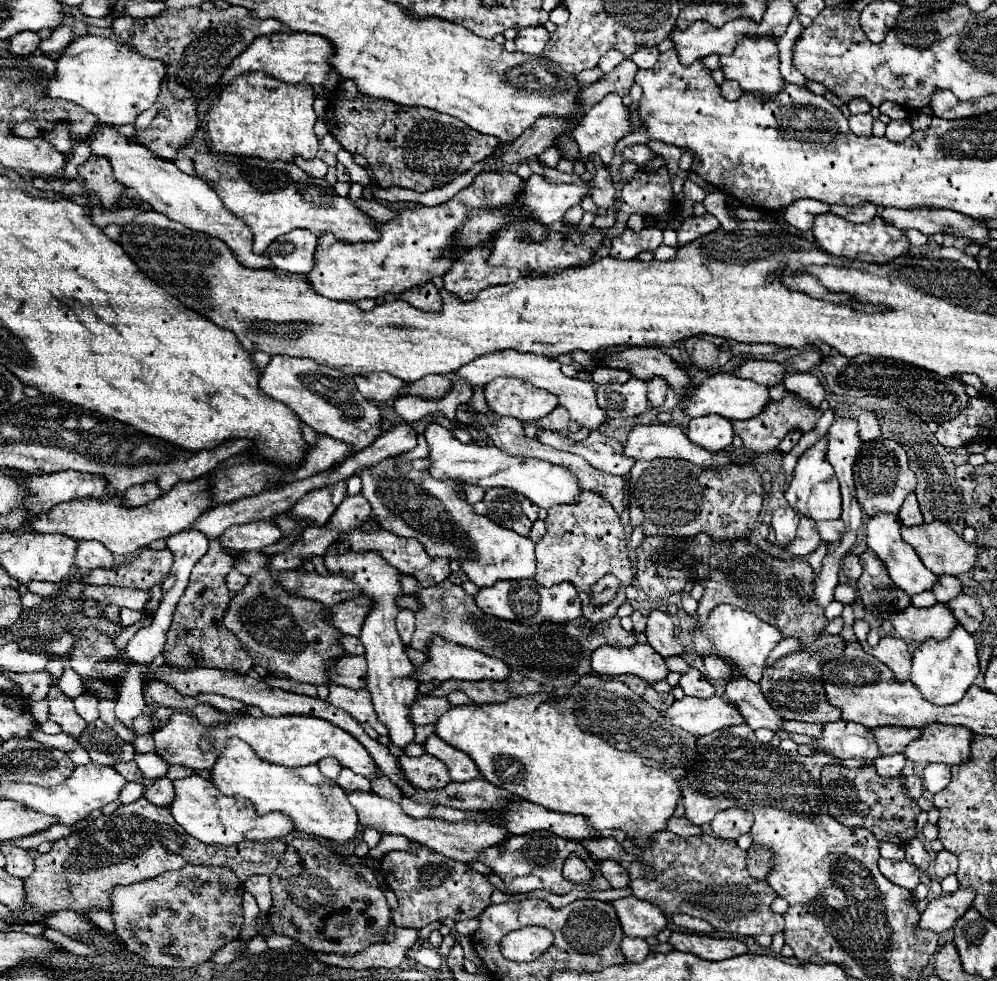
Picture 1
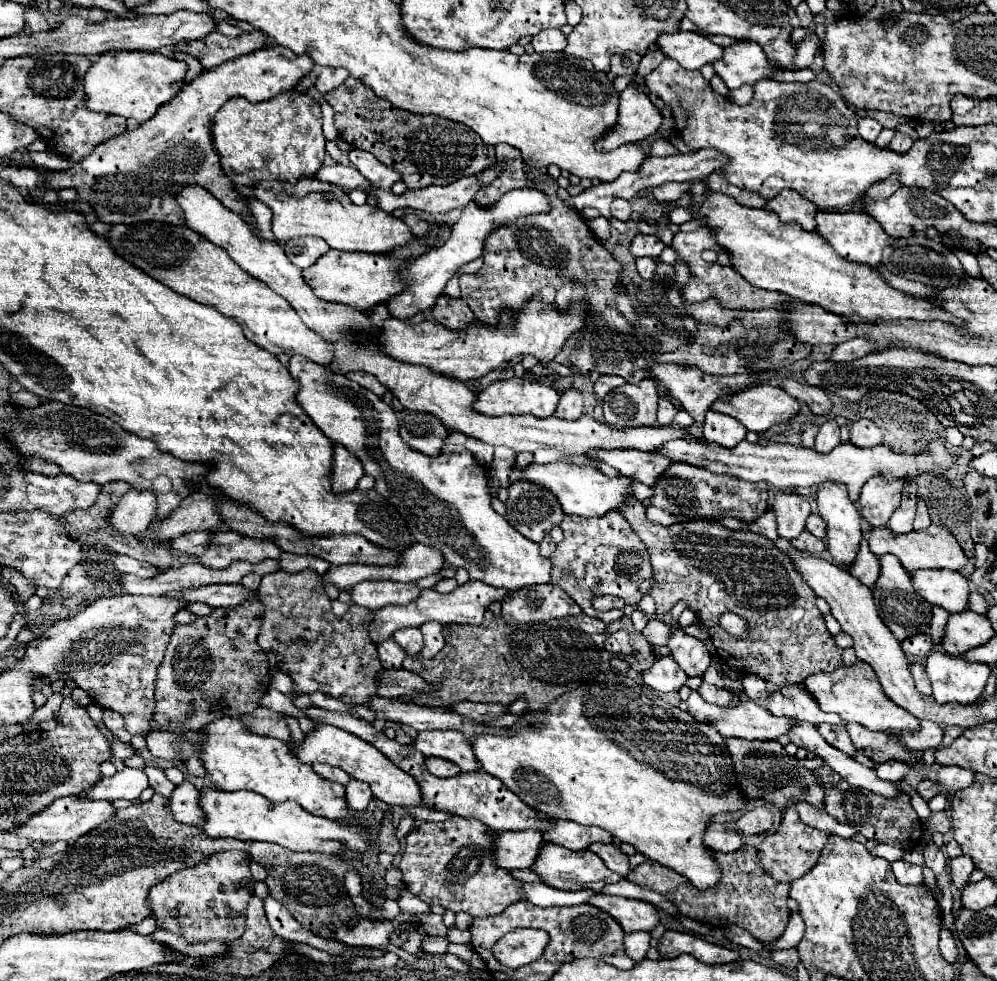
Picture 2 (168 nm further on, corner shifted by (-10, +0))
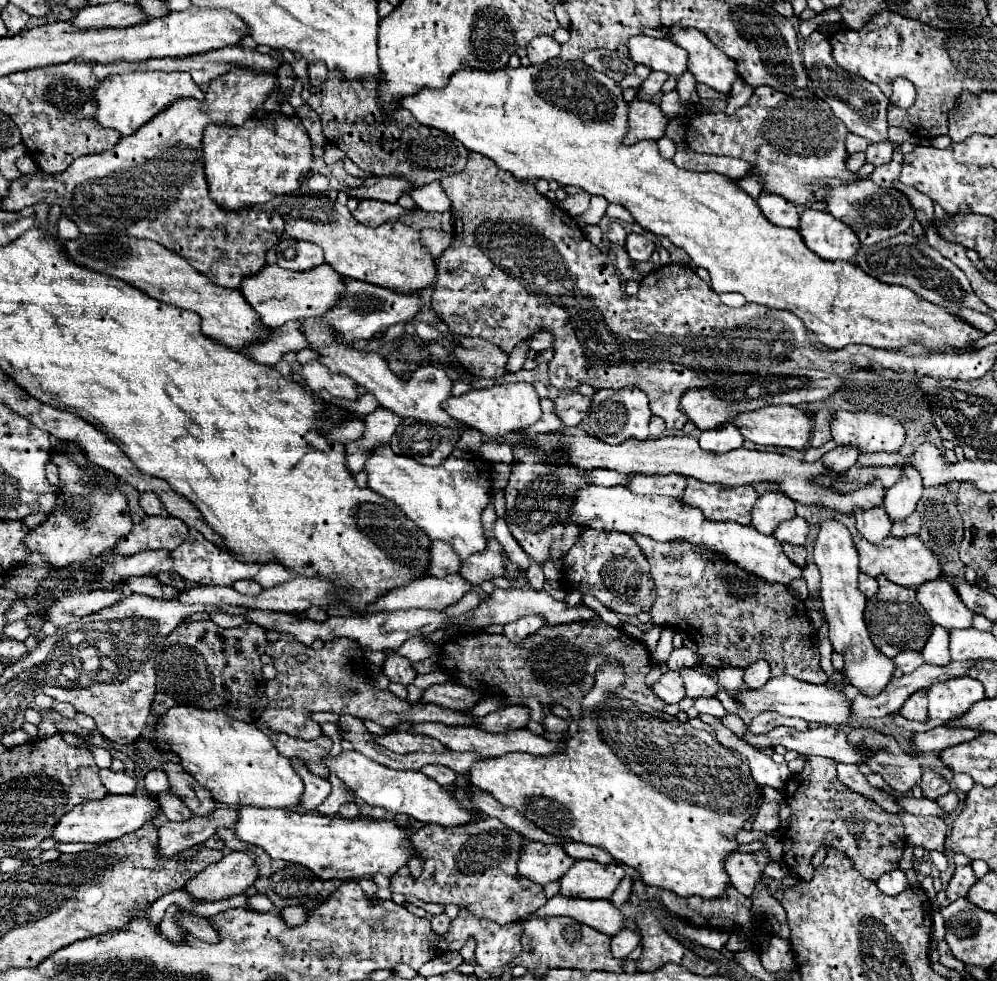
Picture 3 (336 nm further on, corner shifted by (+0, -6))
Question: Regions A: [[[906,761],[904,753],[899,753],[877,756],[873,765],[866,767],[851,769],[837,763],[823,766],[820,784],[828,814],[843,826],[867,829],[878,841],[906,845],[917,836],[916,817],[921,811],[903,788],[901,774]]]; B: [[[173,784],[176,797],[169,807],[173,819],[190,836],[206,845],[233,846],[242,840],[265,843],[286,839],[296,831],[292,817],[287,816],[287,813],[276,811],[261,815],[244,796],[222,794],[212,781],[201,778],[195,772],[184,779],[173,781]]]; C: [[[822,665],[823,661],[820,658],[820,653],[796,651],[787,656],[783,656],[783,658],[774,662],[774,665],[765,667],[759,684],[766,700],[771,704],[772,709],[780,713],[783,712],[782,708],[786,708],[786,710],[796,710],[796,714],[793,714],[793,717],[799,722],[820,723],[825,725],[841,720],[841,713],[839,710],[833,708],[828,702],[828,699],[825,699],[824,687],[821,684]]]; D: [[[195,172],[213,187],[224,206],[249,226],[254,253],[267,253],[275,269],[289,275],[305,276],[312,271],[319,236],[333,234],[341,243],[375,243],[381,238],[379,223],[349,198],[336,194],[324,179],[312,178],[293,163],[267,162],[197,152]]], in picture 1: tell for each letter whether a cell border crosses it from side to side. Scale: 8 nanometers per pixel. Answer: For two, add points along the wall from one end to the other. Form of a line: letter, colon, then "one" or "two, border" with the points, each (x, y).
A: two, border (873, 764), (875, 772), (880, 776), (885, 778), (901, 777)
B: one
C: one
D: two, border (317, 237), (307, 229), (292, 229), (274, 239), (265, 250), (266, 252)

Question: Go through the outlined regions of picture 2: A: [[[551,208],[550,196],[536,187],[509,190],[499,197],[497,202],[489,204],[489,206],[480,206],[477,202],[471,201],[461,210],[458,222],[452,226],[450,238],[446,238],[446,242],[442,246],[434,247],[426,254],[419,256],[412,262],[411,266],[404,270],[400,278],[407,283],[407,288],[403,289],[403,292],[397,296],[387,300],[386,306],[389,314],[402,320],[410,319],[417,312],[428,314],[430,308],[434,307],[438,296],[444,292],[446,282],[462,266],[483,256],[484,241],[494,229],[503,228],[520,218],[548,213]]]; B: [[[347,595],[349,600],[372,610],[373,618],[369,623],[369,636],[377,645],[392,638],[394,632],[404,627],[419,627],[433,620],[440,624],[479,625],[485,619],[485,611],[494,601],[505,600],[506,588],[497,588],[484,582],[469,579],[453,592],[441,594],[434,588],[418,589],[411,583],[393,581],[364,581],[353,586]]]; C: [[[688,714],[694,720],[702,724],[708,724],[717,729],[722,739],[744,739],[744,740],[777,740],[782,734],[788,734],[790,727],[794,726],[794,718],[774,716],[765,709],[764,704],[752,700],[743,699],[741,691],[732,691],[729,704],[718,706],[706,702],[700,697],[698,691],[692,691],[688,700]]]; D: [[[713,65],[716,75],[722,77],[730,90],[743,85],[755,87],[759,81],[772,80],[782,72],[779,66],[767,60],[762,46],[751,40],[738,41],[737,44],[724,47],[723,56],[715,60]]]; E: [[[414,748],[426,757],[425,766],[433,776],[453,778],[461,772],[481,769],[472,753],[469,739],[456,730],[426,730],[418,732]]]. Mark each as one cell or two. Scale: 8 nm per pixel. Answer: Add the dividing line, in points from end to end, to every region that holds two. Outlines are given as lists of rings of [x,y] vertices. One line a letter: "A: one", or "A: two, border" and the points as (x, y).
A: one
B: two, border (421, 590), (410, 602), (388, 603), (373, 611)
C: one
D: one
E: two, border (426, 758), (435, 756), (448, 759), (461, 770)

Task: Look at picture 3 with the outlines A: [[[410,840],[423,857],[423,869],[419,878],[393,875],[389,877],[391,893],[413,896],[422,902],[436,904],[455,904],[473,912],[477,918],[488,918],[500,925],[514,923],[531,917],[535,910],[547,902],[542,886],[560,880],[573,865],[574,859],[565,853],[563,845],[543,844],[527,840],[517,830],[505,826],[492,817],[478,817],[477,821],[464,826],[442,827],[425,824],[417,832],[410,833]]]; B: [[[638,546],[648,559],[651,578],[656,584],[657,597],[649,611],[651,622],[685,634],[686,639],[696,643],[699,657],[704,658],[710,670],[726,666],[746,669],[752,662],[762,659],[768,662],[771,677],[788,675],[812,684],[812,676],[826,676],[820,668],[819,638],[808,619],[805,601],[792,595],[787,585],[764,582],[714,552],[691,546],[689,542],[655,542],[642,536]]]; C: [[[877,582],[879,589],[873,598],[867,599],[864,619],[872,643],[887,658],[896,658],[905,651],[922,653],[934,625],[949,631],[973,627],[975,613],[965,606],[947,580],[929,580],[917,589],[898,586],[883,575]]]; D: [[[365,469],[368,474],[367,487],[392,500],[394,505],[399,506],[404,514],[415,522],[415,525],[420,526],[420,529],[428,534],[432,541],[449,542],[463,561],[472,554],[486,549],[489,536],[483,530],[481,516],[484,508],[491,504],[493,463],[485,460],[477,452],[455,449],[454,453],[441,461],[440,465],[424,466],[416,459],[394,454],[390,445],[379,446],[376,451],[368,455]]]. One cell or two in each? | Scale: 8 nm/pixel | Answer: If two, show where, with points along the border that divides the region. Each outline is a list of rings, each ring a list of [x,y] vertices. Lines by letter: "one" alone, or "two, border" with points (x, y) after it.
A: two, border (527, 840), (519, 854), (516, 864), (517, 870), (524, 877), (542, 885)
B: one
C: two, border (916, 589), (916, 600), (935, 624)
D: one

